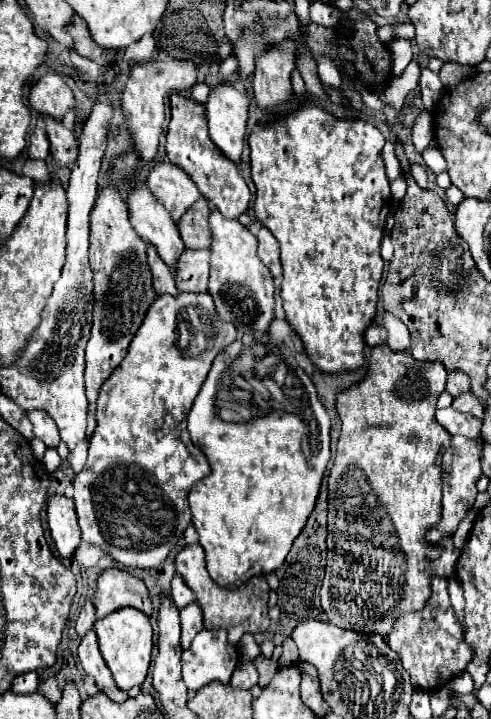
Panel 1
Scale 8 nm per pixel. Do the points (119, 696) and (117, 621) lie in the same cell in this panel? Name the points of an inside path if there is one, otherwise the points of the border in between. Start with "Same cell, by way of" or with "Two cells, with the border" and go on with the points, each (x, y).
Two cells, with the border (93, 629), (98, 637), (100, 652), (116, 681), (116, 686), (119, 686), (120, 690), (125, 690), (128, 693)

